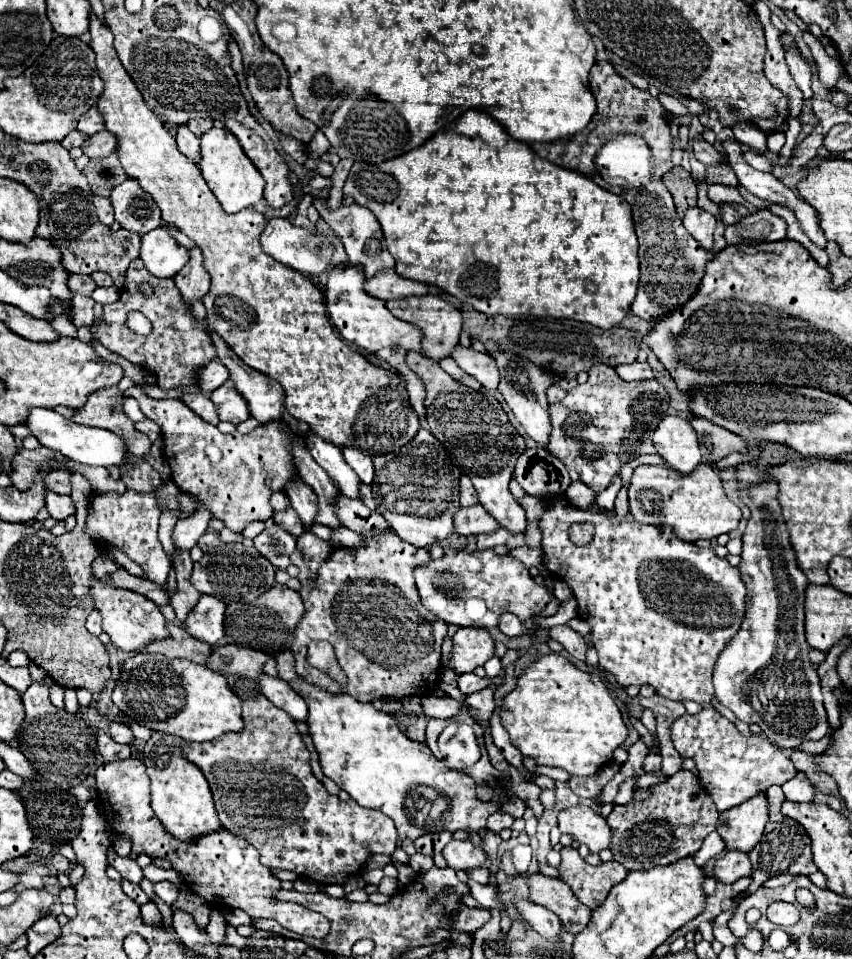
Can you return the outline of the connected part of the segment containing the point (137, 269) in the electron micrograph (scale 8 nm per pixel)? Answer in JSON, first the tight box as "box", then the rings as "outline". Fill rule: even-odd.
{"box":[94,260,216,388],"outline":[[[134,260],[128,266],[126,284],[120,290],[118,302],[104,306],[102,322],[94,328],[94,338],[104,344],[108,350],[124,356],[126,360],[138,364],[142,370],[152,372],[156,378],[158,388],[182,388],[182,386],[196,386],[198,372],[204,364],[216,358],[216,348],[206,330],[206,324],[198,320],[192,312],[192,306],[182,300],[180,290],[176,288],[172,278],[154,278],[140,260]],[[148,282],[154,288],[152,296],[144,296],[140,292],[140,284]],[[130,310],[140,310],[150,322],[152,332],[148,336],[138,336],[126,326],[126,314]]]}

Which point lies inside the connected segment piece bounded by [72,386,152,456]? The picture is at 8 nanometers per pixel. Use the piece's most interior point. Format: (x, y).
(104, 409)

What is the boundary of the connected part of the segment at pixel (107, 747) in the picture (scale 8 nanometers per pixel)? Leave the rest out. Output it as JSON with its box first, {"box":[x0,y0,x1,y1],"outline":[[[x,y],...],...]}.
{"box":[98,730,130,762],"outline":[[[98,730],[98,750],[104,758],[104,762],[110,762],[114,758],[128,758],[130,756],[130,746],[122,746],[118,742],[112,740],[110,734],[106,734],[104,730]]]}

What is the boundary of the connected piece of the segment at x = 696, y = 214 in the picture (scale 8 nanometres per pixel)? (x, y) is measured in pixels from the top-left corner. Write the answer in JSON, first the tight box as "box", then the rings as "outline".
{"box":[682,206,716,250],"outline":[[[694,206],[686,212],[682,222],[684,222],[684,228],[690,232],[690,236],[698,240],[698,244],[704,250],[712,250],[712,232],[716,226],[716,218],[710,212]]]}

